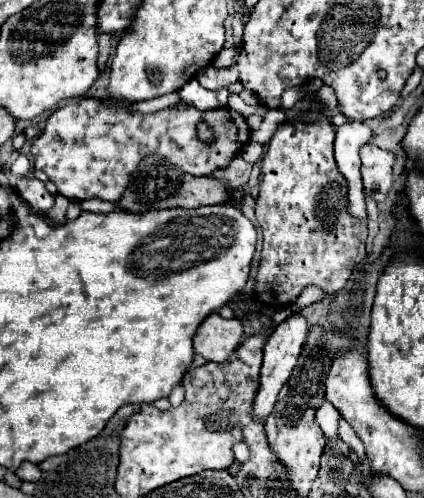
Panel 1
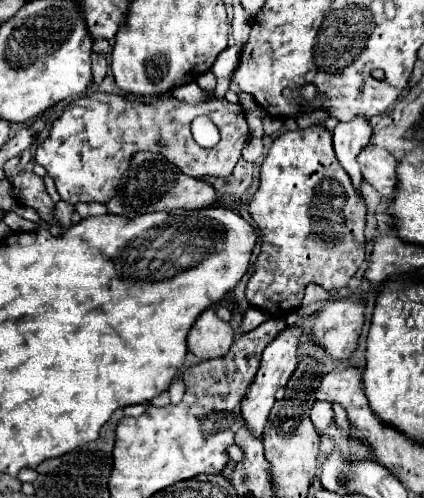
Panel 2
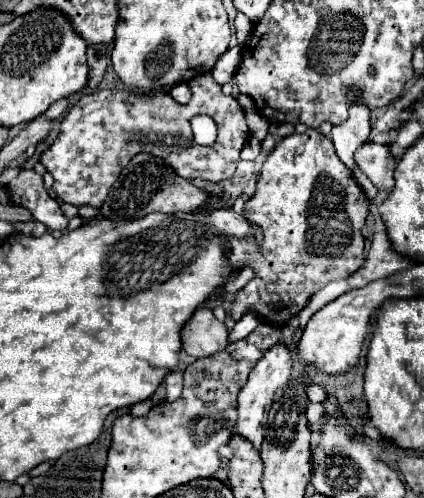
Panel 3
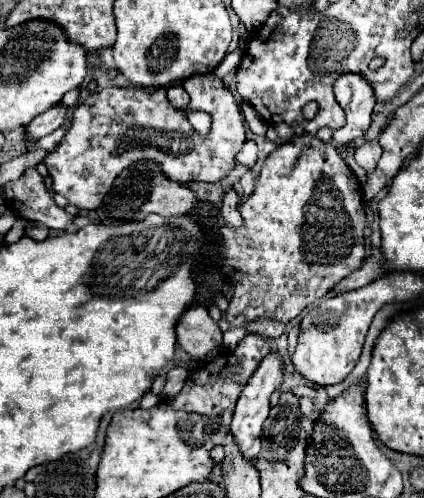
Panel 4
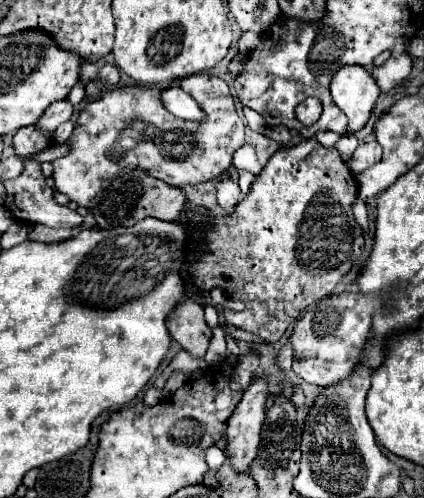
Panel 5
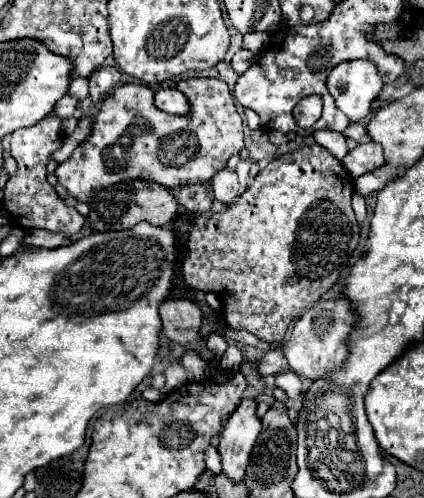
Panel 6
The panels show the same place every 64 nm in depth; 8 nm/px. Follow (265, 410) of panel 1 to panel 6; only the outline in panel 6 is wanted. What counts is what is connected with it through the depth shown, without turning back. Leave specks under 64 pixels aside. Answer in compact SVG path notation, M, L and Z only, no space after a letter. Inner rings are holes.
M242 400L242 404L226 422L218 444L218 452L222 458L222 474L232 482L242 480L258 434L260 418L256 416L256 402Z

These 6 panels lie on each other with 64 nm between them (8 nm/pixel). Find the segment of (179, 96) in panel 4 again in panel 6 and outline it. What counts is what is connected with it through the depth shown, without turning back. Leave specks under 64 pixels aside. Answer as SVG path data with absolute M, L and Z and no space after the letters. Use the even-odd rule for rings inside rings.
M160 88L154 96L156 108L168 112L168 114L184 114L188 112L188 100L184 100L184 94L176 88Z

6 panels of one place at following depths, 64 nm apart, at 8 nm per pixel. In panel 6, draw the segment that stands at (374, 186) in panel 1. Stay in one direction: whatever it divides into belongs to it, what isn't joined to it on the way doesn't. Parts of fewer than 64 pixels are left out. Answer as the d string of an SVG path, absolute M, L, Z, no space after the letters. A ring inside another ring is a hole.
M376 142L358 144L342 160L342 166L348 170L348 174L352 178L358 178L362 174L374 172L374 170L378 170L384 164L386 164L386 160L384 160L384 154L382 154L382 146L376 144Z

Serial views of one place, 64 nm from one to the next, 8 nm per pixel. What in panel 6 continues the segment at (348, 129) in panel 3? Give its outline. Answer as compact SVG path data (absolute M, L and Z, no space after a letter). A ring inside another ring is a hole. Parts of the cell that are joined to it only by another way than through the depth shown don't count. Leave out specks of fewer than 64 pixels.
M348 60L336 64L328 74L328 90L336 106L352 120L362 120L370 114L370 104L378 98L384 82L372 60Z

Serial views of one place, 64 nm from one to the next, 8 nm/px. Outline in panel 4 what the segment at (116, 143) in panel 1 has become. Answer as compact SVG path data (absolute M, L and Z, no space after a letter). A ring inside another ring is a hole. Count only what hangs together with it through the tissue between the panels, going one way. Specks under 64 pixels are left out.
M196 74L190 76L182 83L183 88L192 98L194 108L204 108L212 116L212 126L206 136L200 136L192 124L186 120L184 114L174 110L168 104L164 88L146 92L142 88L104 88L98 94L92 94L86 98L72 114L72 124L64 140L58 144L58 148L44 160L48 166L48 172L54 180L54 192L68 198L70 204L76 208L94 210L100 206L100 200L104 198L104 192L110 186L110 180L114 180L124 168L140 162L140 160L152 160L164 164L164 174L168 180L178 184L188 184L192 180L202 182L218 182L222 180L236 164L236 154L246 142L246 130L244 120L240 114L240 108L234 102L232 92L224 86L224 82L216 74Z

